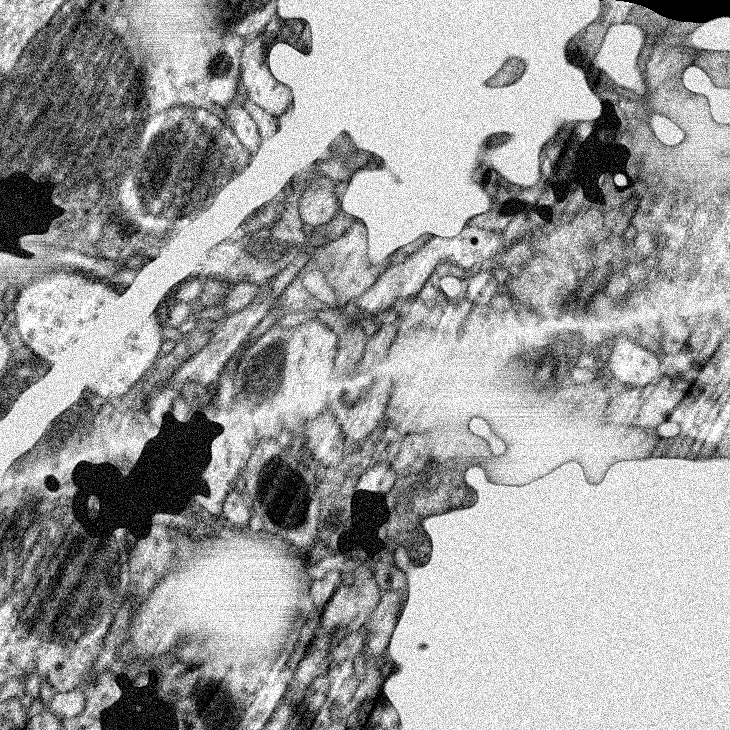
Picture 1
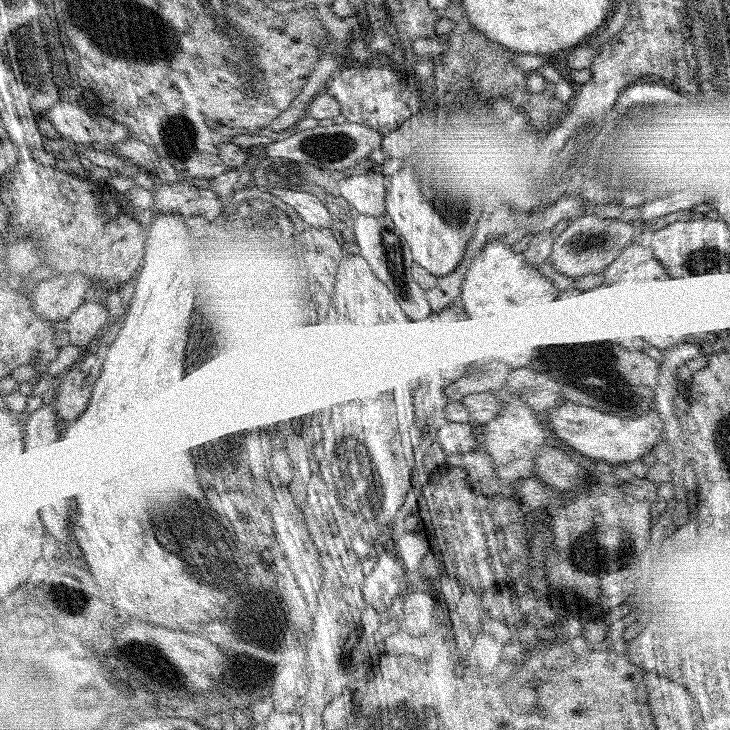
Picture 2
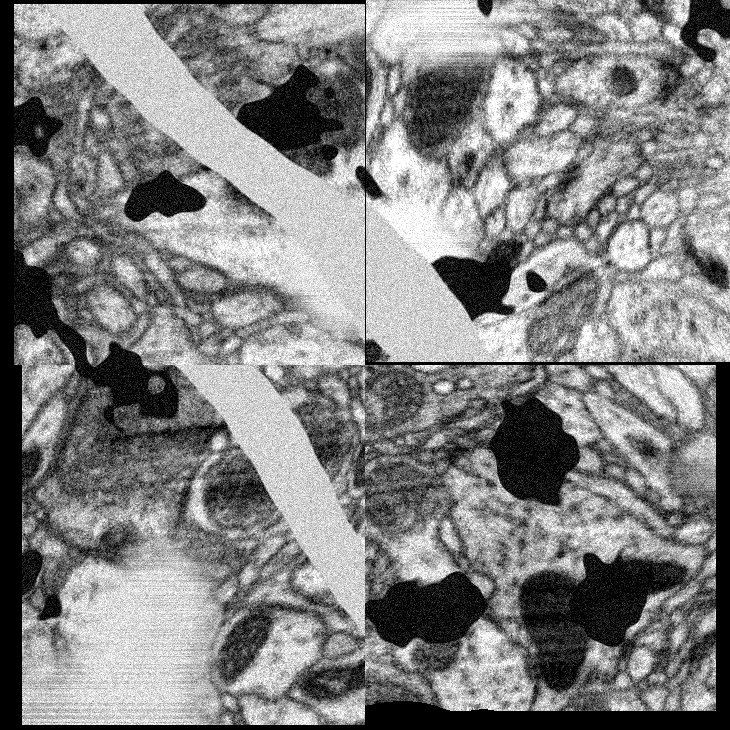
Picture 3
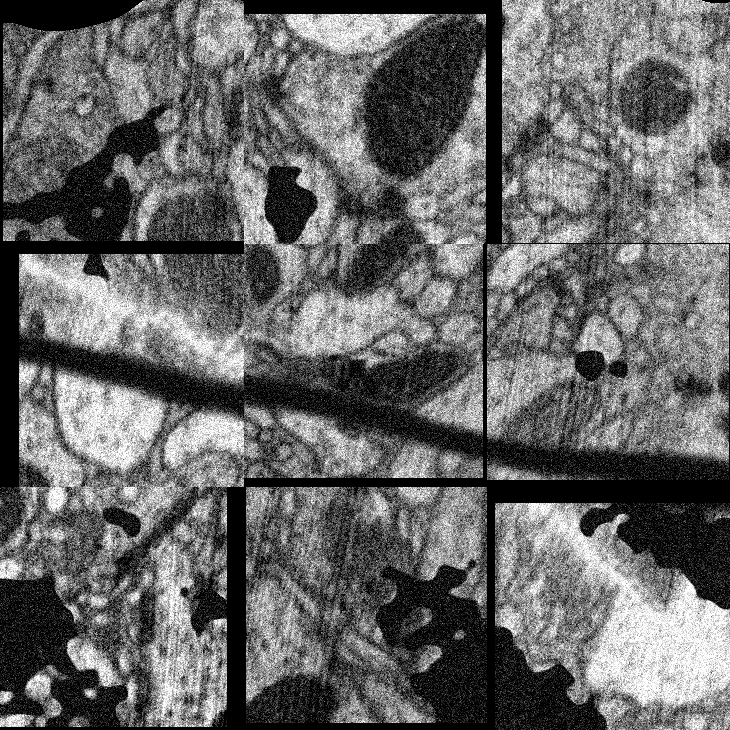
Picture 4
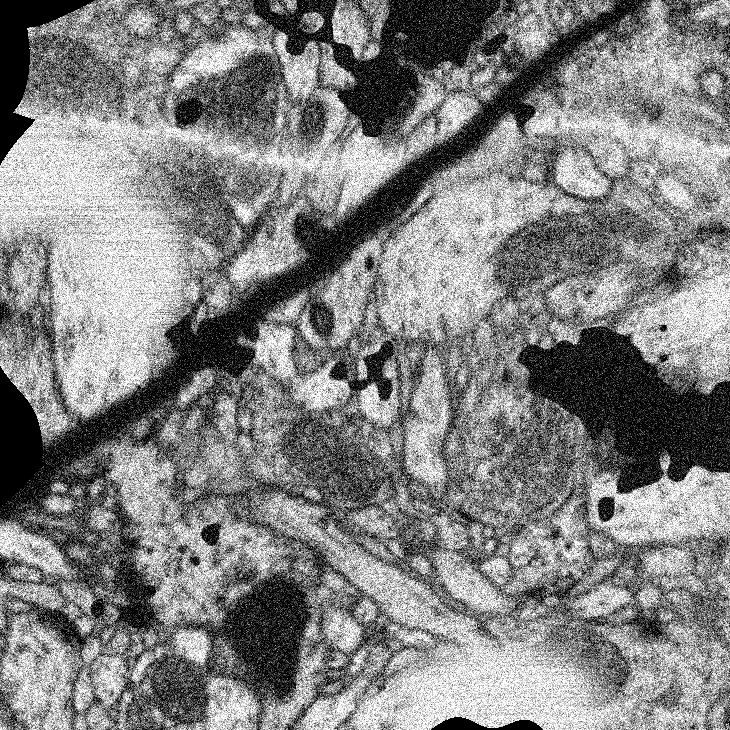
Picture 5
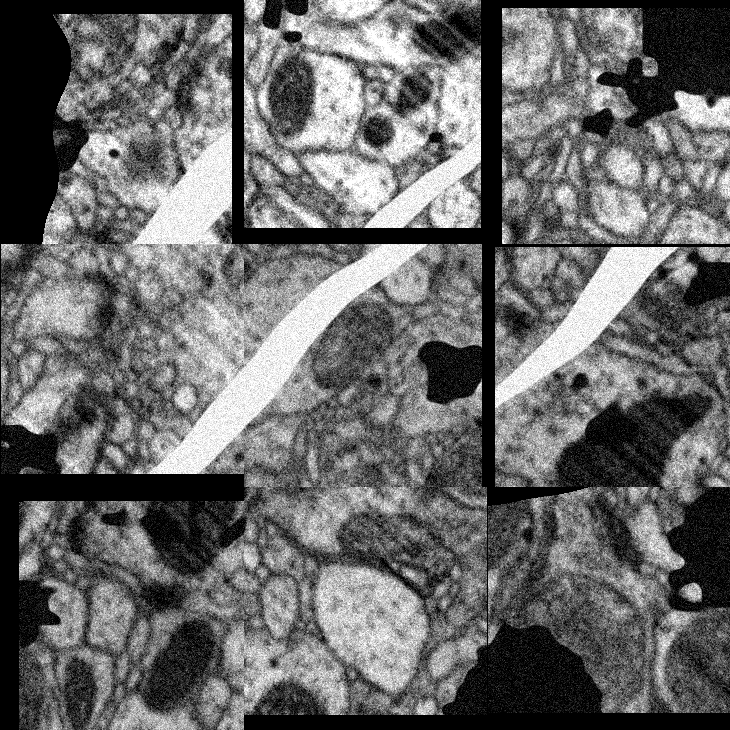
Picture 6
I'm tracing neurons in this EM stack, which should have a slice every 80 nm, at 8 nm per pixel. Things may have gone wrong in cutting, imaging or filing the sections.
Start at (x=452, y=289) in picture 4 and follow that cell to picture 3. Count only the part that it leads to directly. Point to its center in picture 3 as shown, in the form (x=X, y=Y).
(x=494, y=185)

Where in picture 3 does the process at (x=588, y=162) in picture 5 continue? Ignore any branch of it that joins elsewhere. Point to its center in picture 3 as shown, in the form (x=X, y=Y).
(x=628, y=245)

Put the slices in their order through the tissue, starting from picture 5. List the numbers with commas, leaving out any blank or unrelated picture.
5, 4, 6, 3, 2, 1

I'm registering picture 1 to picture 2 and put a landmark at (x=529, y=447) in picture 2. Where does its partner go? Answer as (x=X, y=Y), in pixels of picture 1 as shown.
(x=483, y=230)

